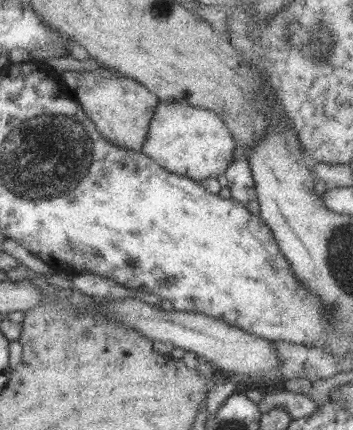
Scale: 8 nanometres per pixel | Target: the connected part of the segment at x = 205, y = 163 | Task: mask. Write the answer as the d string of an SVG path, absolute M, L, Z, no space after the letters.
M158 99L153 117L149 119L141 152L163 169L194 181L221 175L229 161L236 159L238 154L234 138L217 114L193 105L161 99Z

